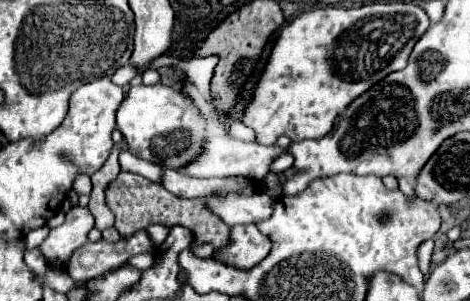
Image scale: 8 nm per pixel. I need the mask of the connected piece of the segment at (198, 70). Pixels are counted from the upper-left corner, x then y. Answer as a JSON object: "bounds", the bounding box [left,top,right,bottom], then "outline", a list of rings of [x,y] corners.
{"bounds":[151,56,219,104],"outline":[[[159,56],[157,60],[151,62],[151,68],[161,68],[161,66],[175,66],[183,71],[190,78],[190,81],[195,85],[199,92],[195,92],[194,99],[203,100],[207,104],[211,104],[211,78],[213,70],[219,62],[219,56],[207,56],[203,58],[188,58],[182,56]]]}

